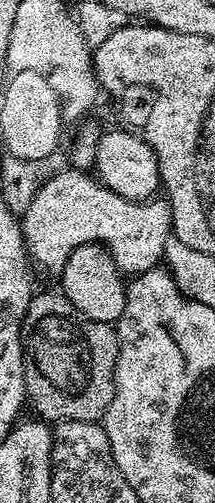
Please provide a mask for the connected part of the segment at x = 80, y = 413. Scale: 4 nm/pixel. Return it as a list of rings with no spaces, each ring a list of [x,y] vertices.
[[[63,293],[40,294],[33,297],[24,317],[20,337],[24,343],[24,392],[26,402],[36,409],[35,417],[49,424],[82,420],[100,422],[110,408],[116,391],[118,344],[116,331],[109,323],[90,320],[70,304]]]

